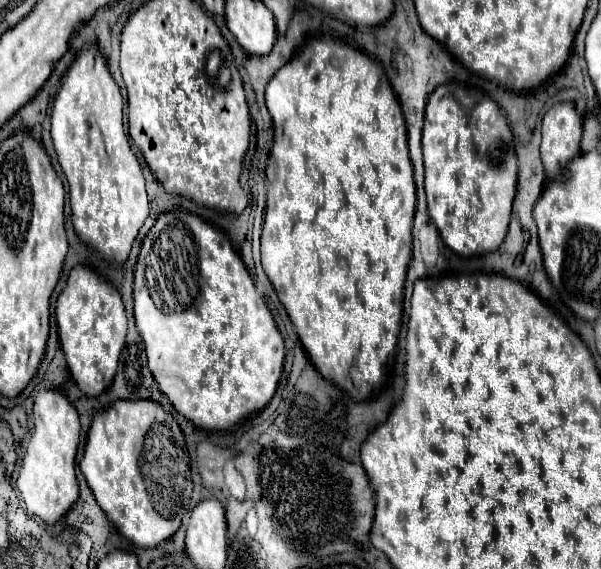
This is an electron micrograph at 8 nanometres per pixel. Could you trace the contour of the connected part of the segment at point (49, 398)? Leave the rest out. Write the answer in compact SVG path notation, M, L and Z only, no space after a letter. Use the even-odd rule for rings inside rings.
M48 388L38 392L34 400L34 426L18 470L18 492L28 514L42 518L48 524L58 522L78 500L78 482L74 472L74 458L80 438L80 418L74 404L62 392Z

